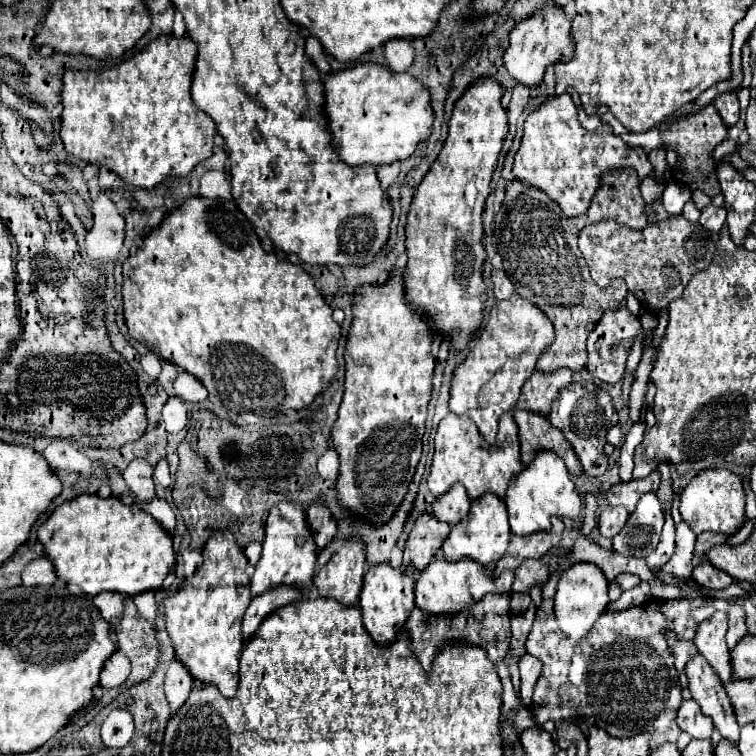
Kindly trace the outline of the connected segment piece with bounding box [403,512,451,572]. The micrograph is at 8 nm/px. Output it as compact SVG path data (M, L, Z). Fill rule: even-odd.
M423 512L413 532L407 540L407 546L403 550L403 570L407 566L413 566L415 572L421 572L427 568L427 564L439 554L443 540L447 538L451 526L445 522L439 522L435 516Z

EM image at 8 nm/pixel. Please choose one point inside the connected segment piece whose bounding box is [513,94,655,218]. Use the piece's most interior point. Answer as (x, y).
(557, 156)

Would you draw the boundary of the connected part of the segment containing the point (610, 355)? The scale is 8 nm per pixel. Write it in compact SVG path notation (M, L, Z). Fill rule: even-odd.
M627 308L607 310L603 314L603 318L599 320L599 324L593 328L593 332L589 334L589 340L587 340L587 352L589 352L587 370L601 382L617 384L623 378L625 360L631 352L631 344L633 344L635 336L639 336L639 334L643 334L641 322Z

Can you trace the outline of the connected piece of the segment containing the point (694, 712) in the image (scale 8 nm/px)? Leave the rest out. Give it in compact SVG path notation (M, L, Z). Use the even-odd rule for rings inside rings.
M683 700L677 712L677 726L691 738L711 738L713 722L707 718L695 700Z

